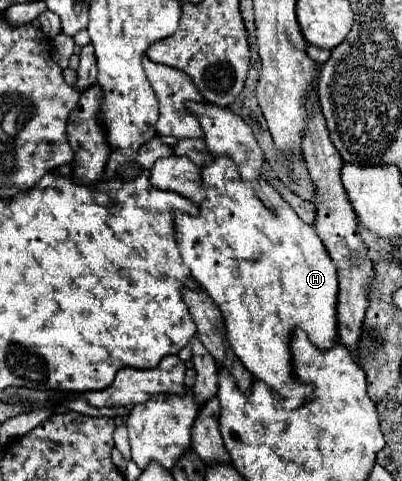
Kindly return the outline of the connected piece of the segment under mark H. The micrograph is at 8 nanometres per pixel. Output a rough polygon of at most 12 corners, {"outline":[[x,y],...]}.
{"outline":[[237,165],[201,169],[177,243],[245,365],[297,409],[289,337],[337,341],[319,235]]}

